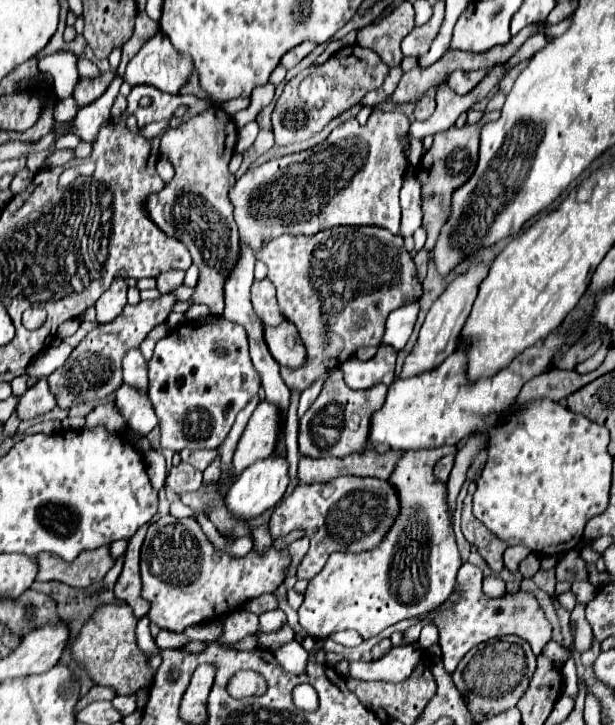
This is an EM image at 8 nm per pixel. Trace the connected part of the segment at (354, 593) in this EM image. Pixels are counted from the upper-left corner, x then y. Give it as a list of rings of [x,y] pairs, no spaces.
[[[444,445],[438,449],[406,451],[406,455],[398,461],[398,465],[388,481],[394,487],[398,487],[402,511],[400,511],[394,527],[388,531],[386,539],[376,549],[364,551],[360,555],[338,551],[338,553],[330,555],[324,569],[314,579],[310,579],[308,589],[304,593],[304,601],[298,609],[300,625],[310,633],[310,637],[328,637],[334,631],[354,629],[364,639],[370,639],[402,619],[418,617],[422,613],[434,611],[450,597],[450,593],[454,591],[454,585],[456,585],[456,573],[462,565],[462,559],[456,549],[454,533],[450,531],[448,505],[446,505],[446,485],[440,483],[432,473],[434,463],[440,457],[450,455],[450,453],[456,455],[458,447]]]

